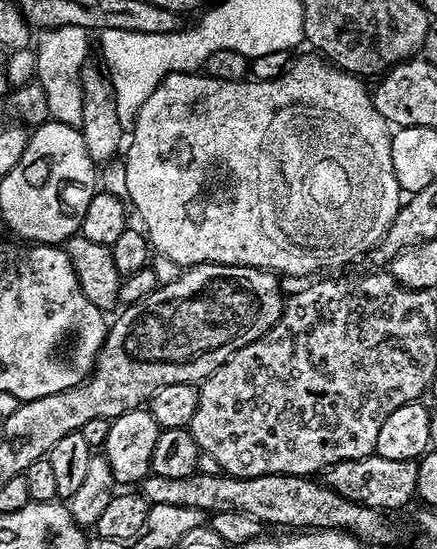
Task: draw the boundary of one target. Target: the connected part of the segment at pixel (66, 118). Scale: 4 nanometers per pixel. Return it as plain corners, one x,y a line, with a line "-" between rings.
66,25
62,28
41,31
34,46
36,56
34,74
37,82
44,88
49,117
55,122
77,128
82,118
80,72
87,61
90,46
88,38
90,38
89,31
81,26

